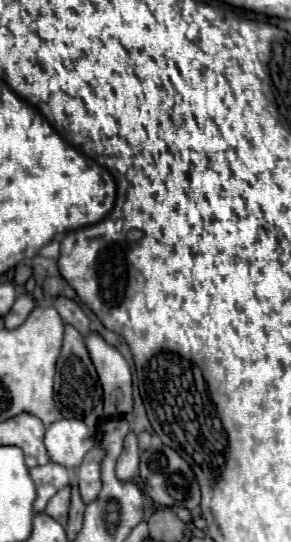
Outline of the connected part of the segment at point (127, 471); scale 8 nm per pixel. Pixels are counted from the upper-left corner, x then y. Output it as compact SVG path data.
M129 432L123 442L123 452L117 458L117 478L121 482L131 480L137 474L139 468L139 448L137 448L137 436L135 432Z

